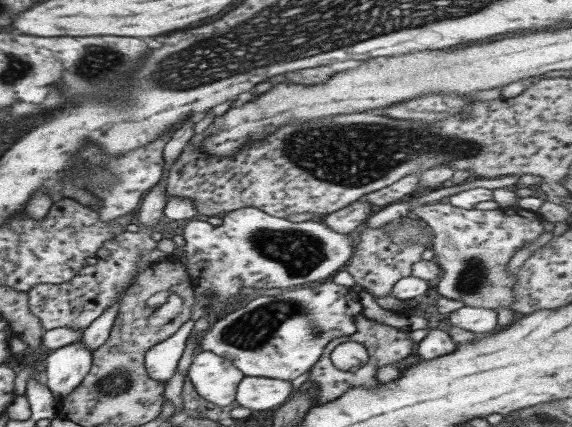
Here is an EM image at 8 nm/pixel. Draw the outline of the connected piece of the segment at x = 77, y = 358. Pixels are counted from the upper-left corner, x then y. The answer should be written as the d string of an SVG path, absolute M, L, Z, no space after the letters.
M78 340L46 352L44 359L44 383L56 402L86 376L91 365L91 352Z

